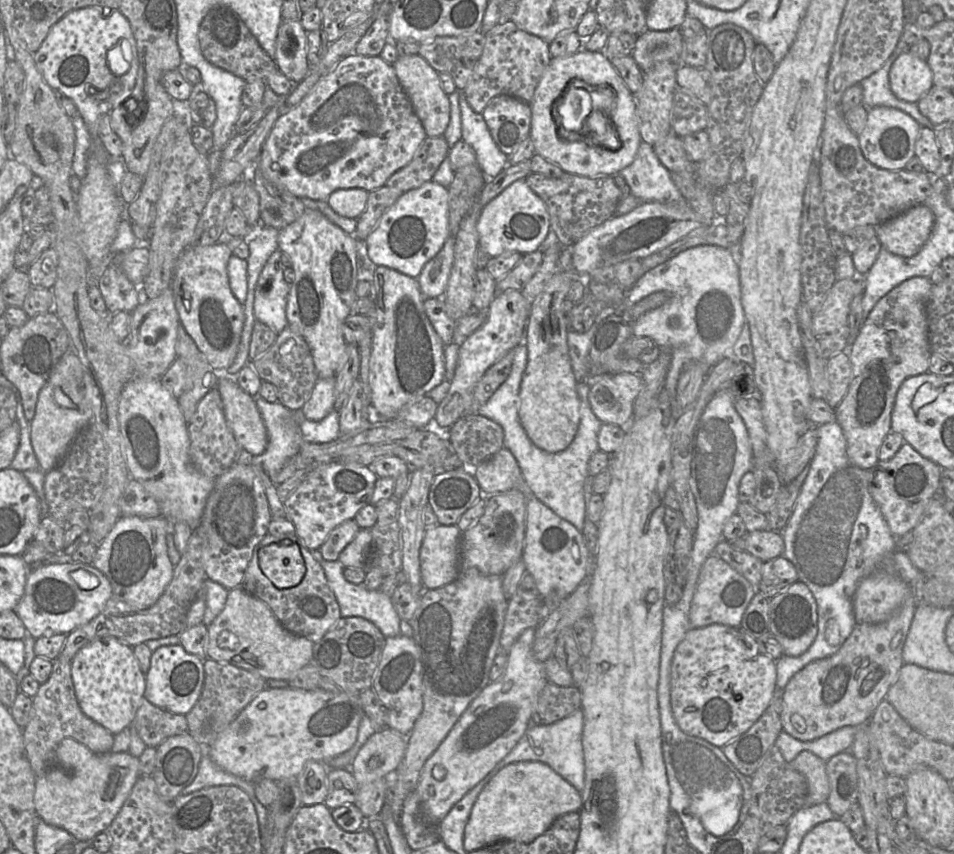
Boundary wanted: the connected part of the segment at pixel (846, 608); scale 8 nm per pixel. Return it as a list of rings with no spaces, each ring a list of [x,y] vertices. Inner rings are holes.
[[[831,422],[819,425],[817,428],[818,434],[818,441],[815,450],[814,457],[812,459],[808,474],[803,482],[801,487],[800,493],[797,497],[793,512],[789,521],[787,522],[784,529],[781,531],[782,538],[784,541],[784,552],[783,557],[787,558],[795,567],[799,582],[803,582],[807,585],[807,587],[812,592],[816,603],[817,603],[817,611],[818,611],[818,632],[817,636],[810,646],[810,648],[800,656],[785,656],[783,655],[780,659],[776,660],[776,685],[777,690],[783,690],[786,685],[788,684],[789,680],[801,669],[803,669],[807,664],[820,660],[835,654],[845,640],[850,636],[851,632],[853,631],[854,627],[856,626],[856,621],[854,618],[853,613],[853,605],[852,605],[852,598],[853,595],[859,585],[859,583],[866,577],[873,574],[876,570],[883,568],[885,564],[890,565],[892,571],[897,574],[901,579],[903,579],[906,583],[908,583],[911,587],[919,580],[919,576],[921,571],[914,567],[911,563],[907,553],[905,551],[900,550],[896,546],[896,537],[891,533],[887,522],[885,521],[884,517],[882,516],[878,506],[875,504],[874,500],[872,499],[869,490],[868,490],[868,481],[869,481],[869,470],[861,469],[859,467],[854,466],[848,459],[847,456],[847,443],[846,438],[844,436],[843,430],[837,422]]]

